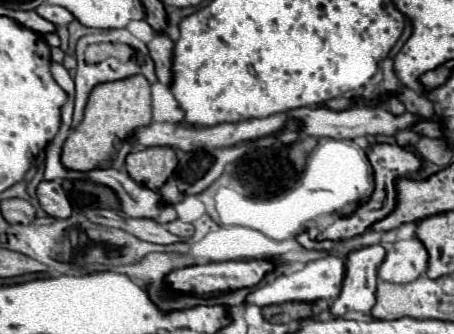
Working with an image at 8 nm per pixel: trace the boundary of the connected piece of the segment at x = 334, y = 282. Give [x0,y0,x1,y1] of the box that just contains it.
[245,255,343,305]

